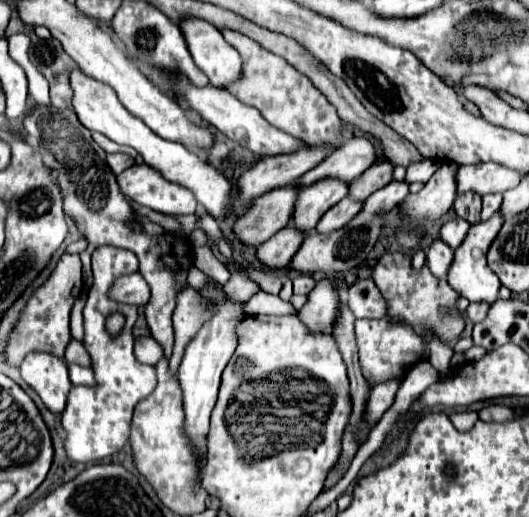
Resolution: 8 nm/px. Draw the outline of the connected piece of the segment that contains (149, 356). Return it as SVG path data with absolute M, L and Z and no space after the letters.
M138 337L134 345L134 355L140 363L156 365L156 355L162 355L162 347L152 337Z

